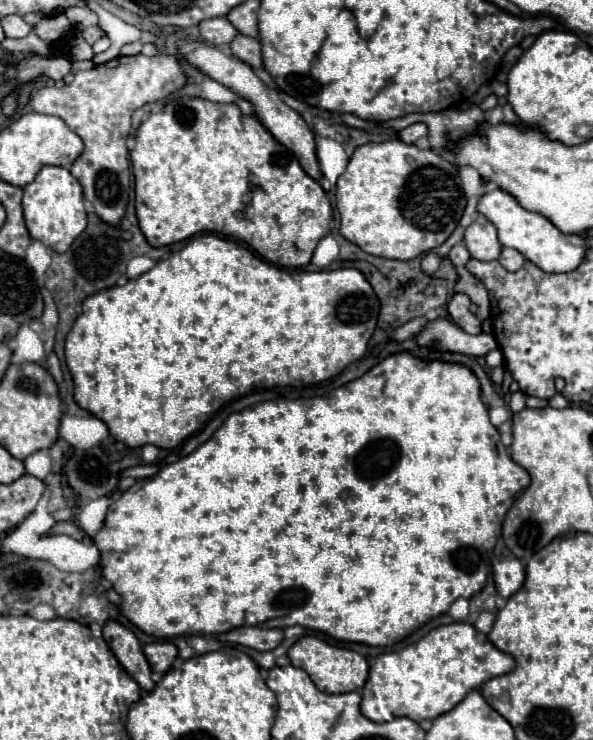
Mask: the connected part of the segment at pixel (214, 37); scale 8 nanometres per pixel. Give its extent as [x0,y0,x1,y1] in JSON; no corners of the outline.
[199,17,237,47]

